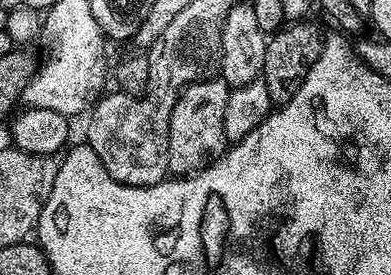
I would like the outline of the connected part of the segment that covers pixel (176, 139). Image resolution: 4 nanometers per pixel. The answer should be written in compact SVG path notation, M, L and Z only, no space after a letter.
M213 75L186 85L178 93L177 102L169 116L167 159L170 174L196 175L201 169L206 169L213 161L221 158L227 148L225 112L230 92L230 85L222 81L220 76Z

